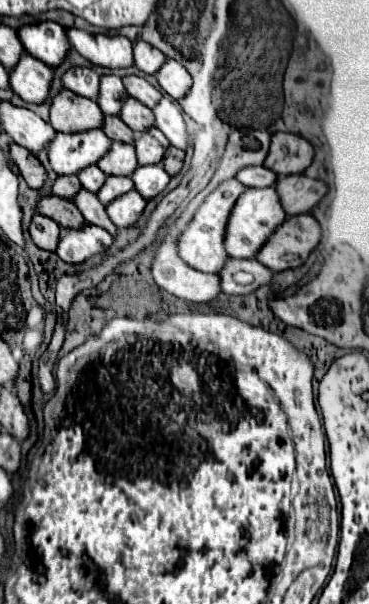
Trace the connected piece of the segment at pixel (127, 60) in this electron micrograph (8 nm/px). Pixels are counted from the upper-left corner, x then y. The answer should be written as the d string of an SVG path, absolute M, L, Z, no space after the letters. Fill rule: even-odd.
M67 29L67 37L77 53L87 61L107 69L127 69L133 67L133 45L121 35L89 35L87 31Z

